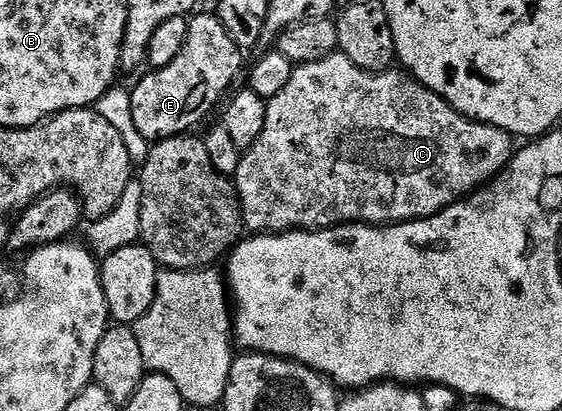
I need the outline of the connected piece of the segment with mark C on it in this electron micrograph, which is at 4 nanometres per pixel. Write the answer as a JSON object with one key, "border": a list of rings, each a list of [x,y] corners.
{"border":[[[335,52],[319,58],[317,62],[295,65],[294,74],[286,87],[275,98],[269,99],[262,134],[254,145],[243,153],[238,163],[236,185],[242,200],[242,220],[250,232],[289,232],[292,230],[317,230],[340,226],[351,222],[367,224],[393,224],[412,222],[415,218],[430,218],[486,185],[491,178],[502,173],[512,158],[511,135],[489,122],[479,122],[466,117],[445,102],[436,92],[432,92],[413,74],[402,68],[391,68],[381,72],[362,70],[346,54]]]}

